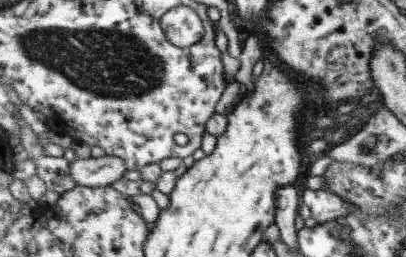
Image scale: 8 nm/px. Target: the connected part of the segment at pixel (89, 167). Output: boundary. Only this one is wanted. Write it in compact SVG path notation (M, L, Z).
M105 154L98 158L76 158L71 163L71 176L76 184L89 187L109 187L127 173L125 159Z

